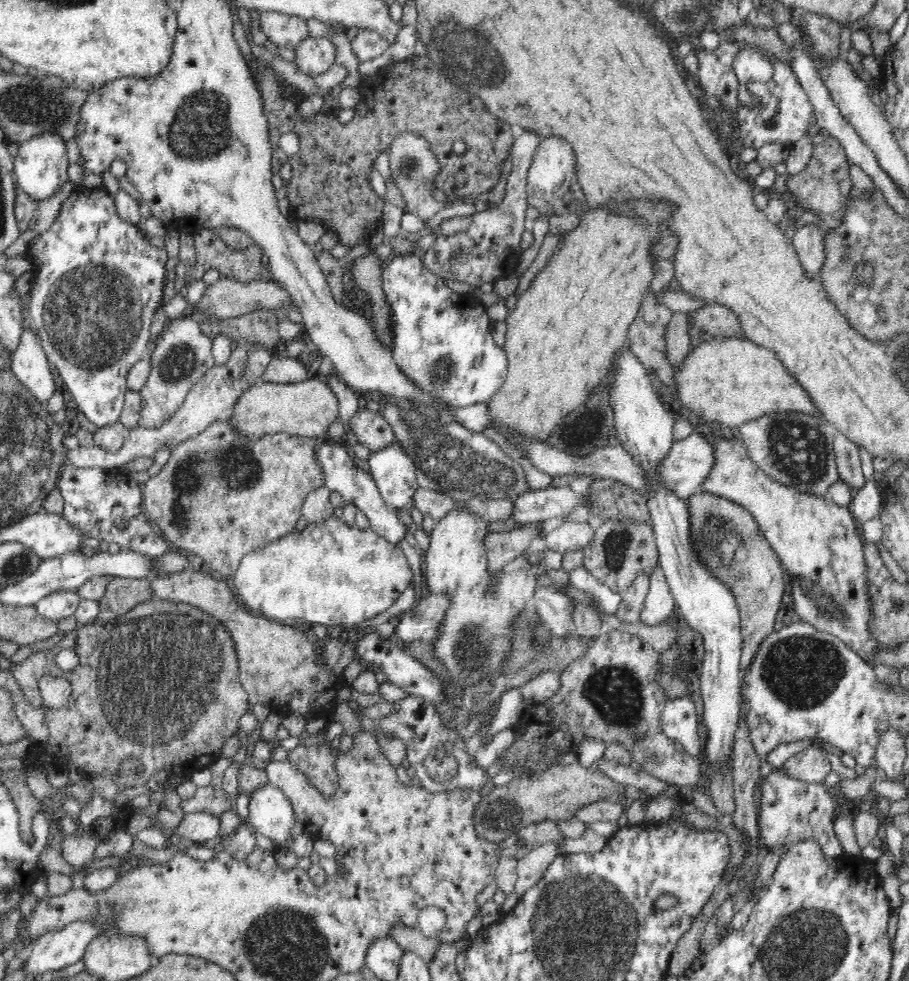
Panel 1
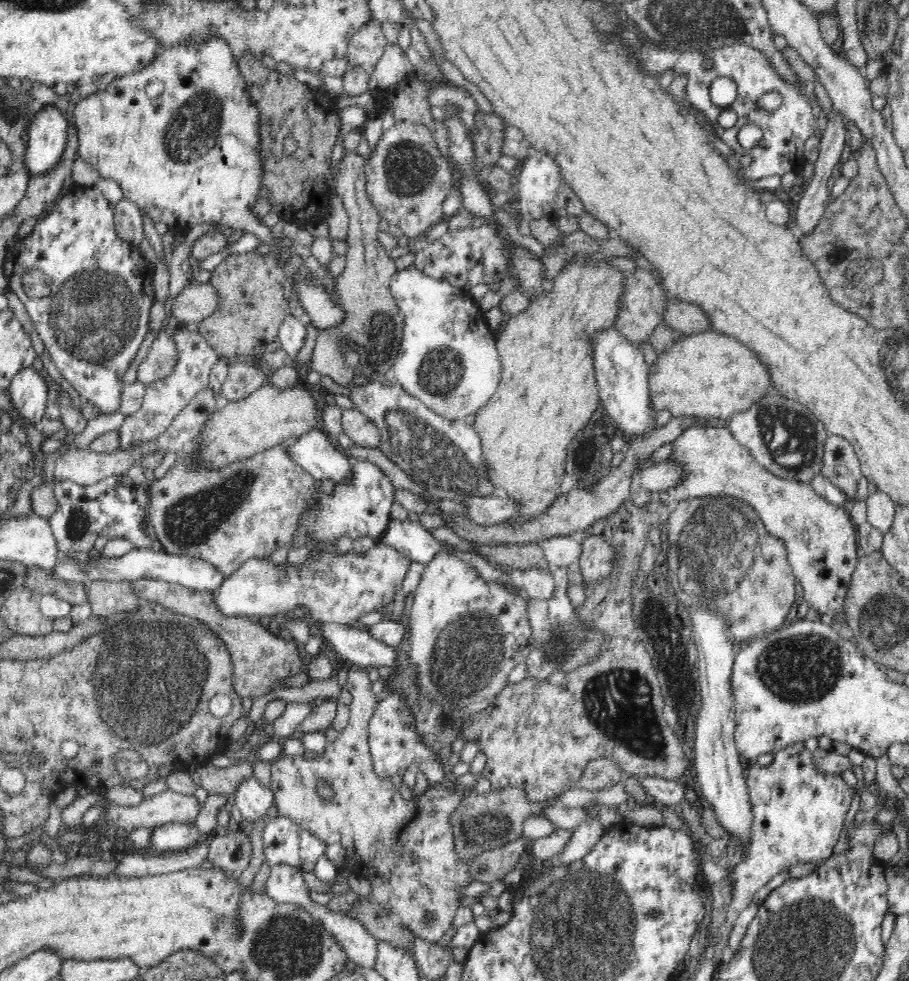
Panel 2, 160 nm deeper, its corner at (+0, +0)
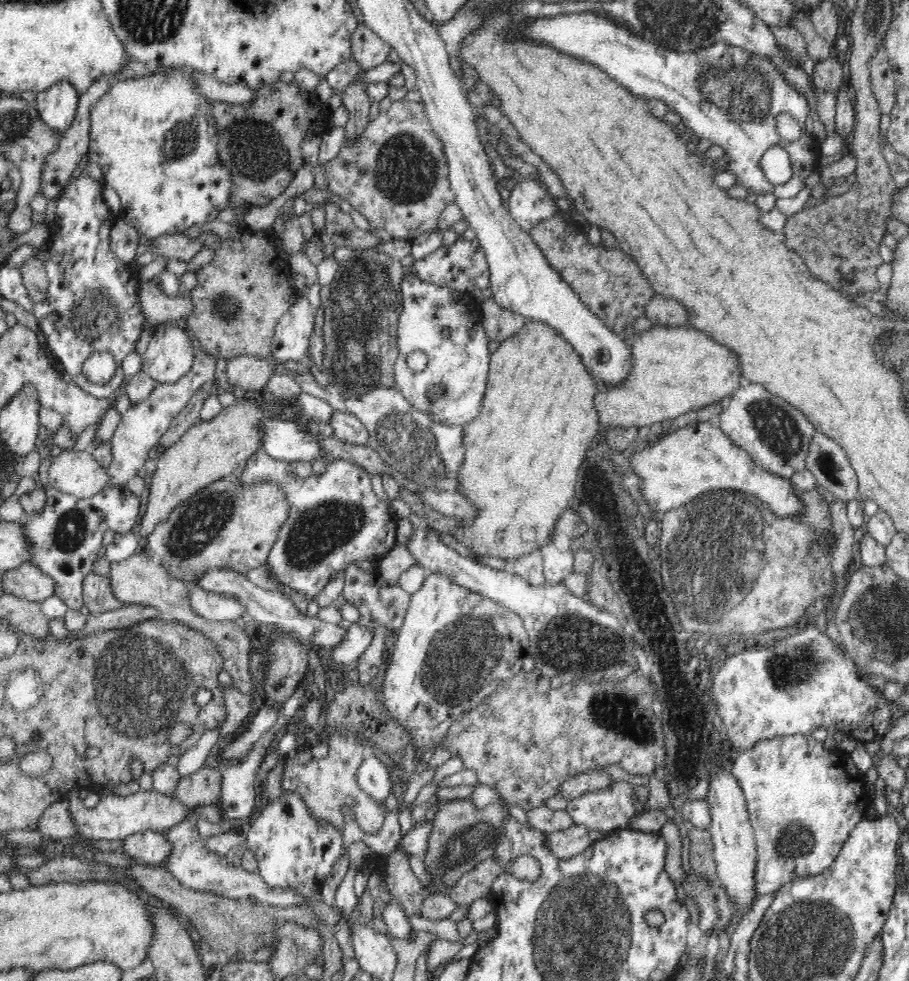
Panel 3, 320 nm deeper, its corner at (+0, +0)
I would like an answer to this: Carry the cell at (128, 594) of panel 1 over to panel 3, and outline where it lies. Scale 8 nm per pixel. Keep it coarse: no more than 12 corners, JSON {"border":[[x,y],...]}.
{"border":[[84,577],[83,601],[90,614],[116,611],[109,577]]}

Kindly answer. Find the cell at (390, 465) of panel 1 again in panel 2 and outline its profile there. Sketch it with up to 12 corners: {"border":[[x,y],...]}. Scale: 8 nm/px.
{"border":[[353,460],[332,494],[315,489],[293,548],[381,539],[394,488],[379,465]]}

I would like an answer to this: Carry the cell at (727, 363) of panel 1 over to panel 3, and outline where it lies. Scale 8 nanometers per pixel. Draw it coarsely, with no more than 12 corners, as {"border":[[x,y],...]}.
{"border":[[691,328],[628,340],[626,386],[596,382],[602,427],[651,426],[731,399],[738,353]]}

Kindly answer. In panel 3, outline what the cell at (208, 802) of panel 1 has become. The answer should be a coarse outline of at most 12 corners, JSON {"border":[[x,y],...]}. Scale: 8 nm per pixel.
{"border":[[156,790],[100,793],[91,810],[68,792],[77,834],[123,840],[163,832],[187,806]]}

